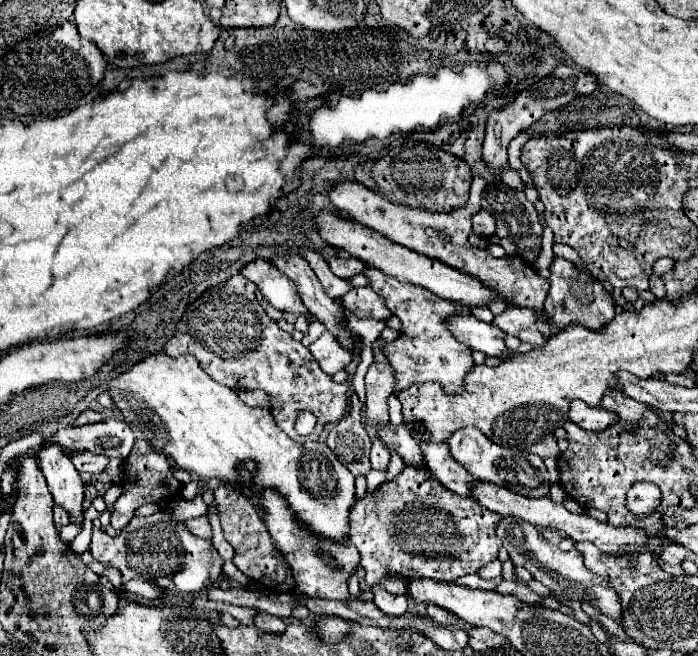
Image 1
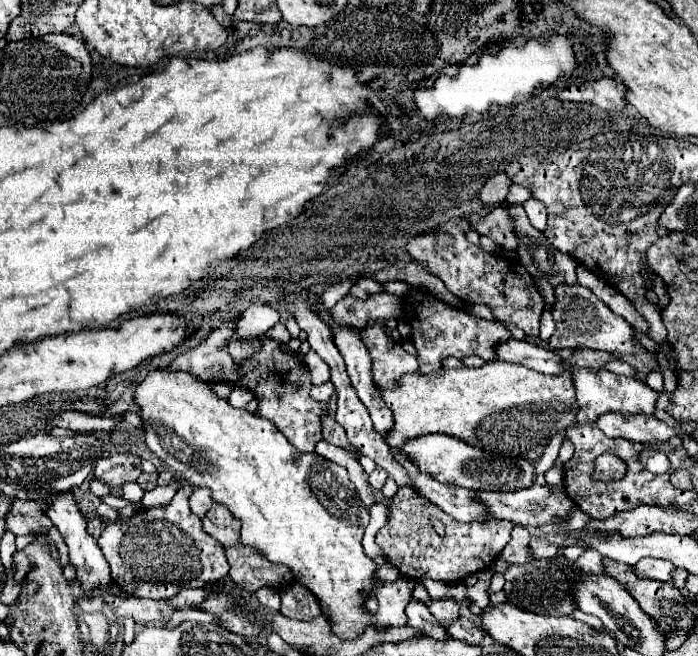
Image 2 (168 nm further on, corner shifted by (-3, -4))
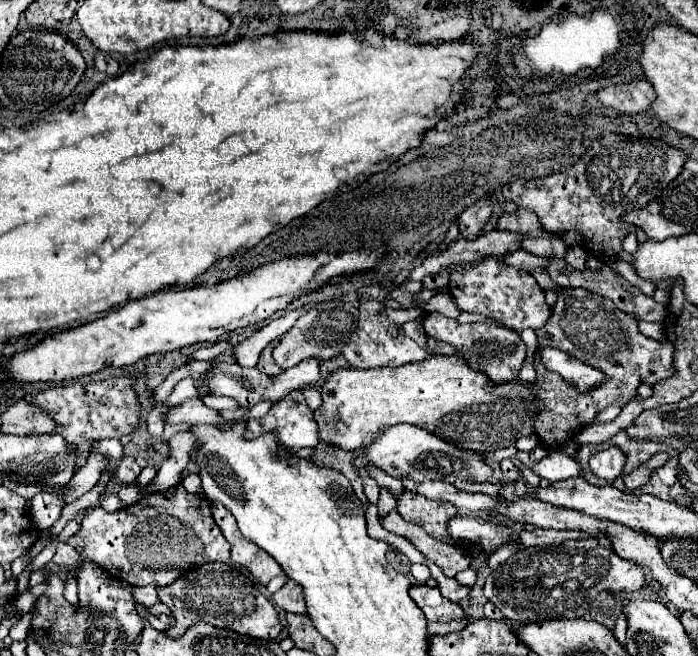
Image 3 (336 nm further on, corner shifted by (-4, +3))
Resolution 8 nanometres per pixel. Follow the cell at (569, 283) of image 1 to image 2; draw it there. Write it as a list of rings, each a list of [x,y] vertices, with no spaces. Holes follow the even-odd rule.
[[[575,283],[575,285],[563,285],[555,289],[557,301],[551,309],[555,319],[555,333],[549,339],[549,345],[555,349],[561,347],[589,347],[589,349],[603,349],[603,351],[615,351],[621,361],[627,361],[637,369],[637,379],[645,381],[647,373],[655,367],[655,357],[647,353],[645,347],[639,345],[639,341],[633,337],[631,325],[615,315],[591,289]]]

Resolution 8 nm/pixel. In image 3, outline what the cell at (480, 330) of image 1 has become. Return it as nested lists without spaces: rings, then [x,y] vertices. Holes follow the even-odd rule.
[[[542,348],[540,350],[540,360],[548,366],[550,372],[560,374],[568,382],[572,382],[580,392],[586,392],[588,388],[594,388],[604,382],[604,374],[570,354],[556,350],[556,348]]]

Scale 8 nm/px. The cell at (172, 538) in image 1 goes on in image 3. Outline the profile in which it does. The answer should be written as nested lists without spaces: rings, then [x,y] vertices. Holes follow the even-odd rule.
[[[182,484],[172,486],[166,492],[148,494],[140,498],[136,504],[126,506],[112,514],[104,512],[104,508],[88,508],[84,512],[82,526],[76,532],[76,538],[86,562],[96,562],[110,576],[130,586],[146,586],[146,584],[168,586],[172,584],[172,580],[176,580],[178,576],[184,576],[184,572],[190,572],[194,566],[200,566],[212,560],[226,562],[230,558],[230,544],[212,518],[210,502],[198,494],[186,492]]]

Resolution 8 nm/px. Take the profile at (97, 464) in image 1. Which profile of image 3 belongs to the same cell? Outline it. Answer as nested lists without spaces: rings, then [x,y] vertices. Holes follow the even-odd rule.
[[[124,456],[122,462],[120,462],[120,466],[116,468],[114,476],[120,482],[124,482],[124,484],[132,484],[132,482],[136,482],[136,478],[138,478],[140,472],[142,472],[142,468],[136,464],[136,460],[132,456]]]

